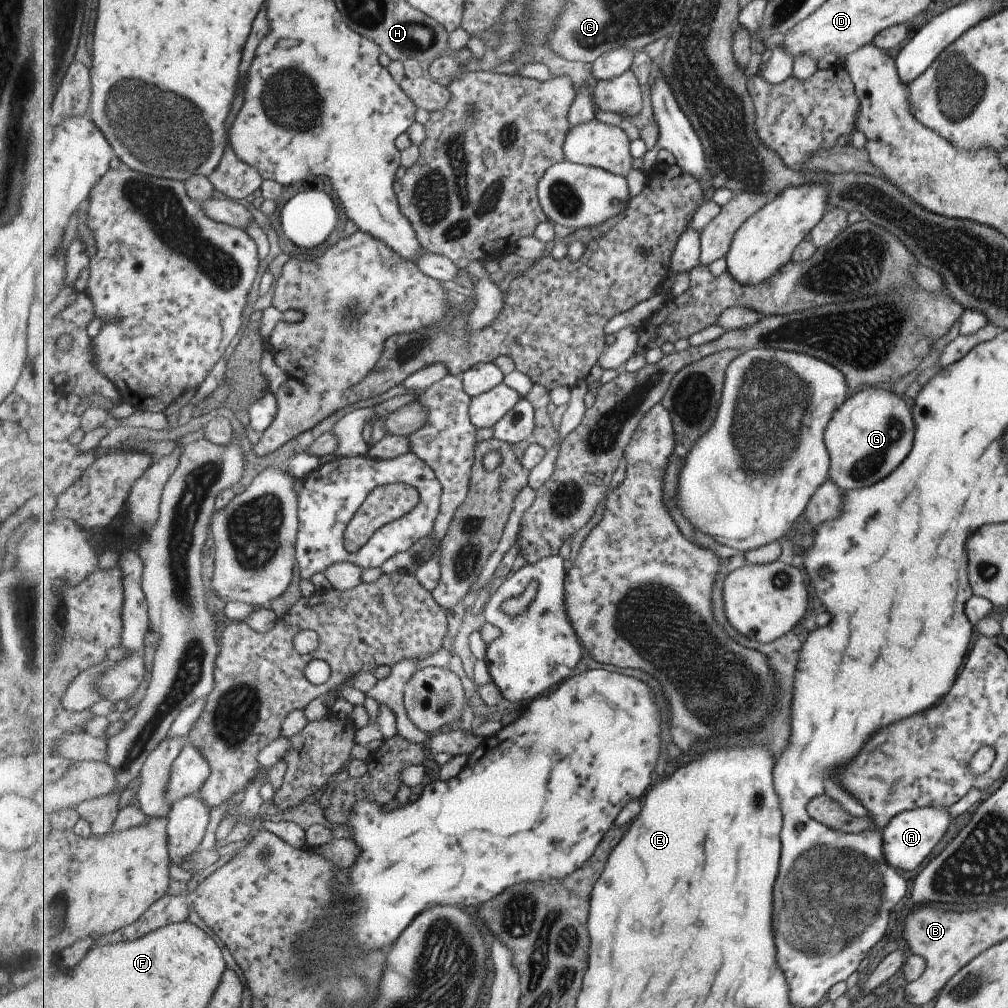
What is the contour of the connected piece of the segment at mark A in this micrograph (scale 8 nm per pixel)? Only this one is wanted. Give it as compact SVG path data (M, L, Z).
M923 807L897 813L880 830L881 850L885 862L895 870L911 872L929 856L931 848L941 840L950 819L947 809L937 807Z

